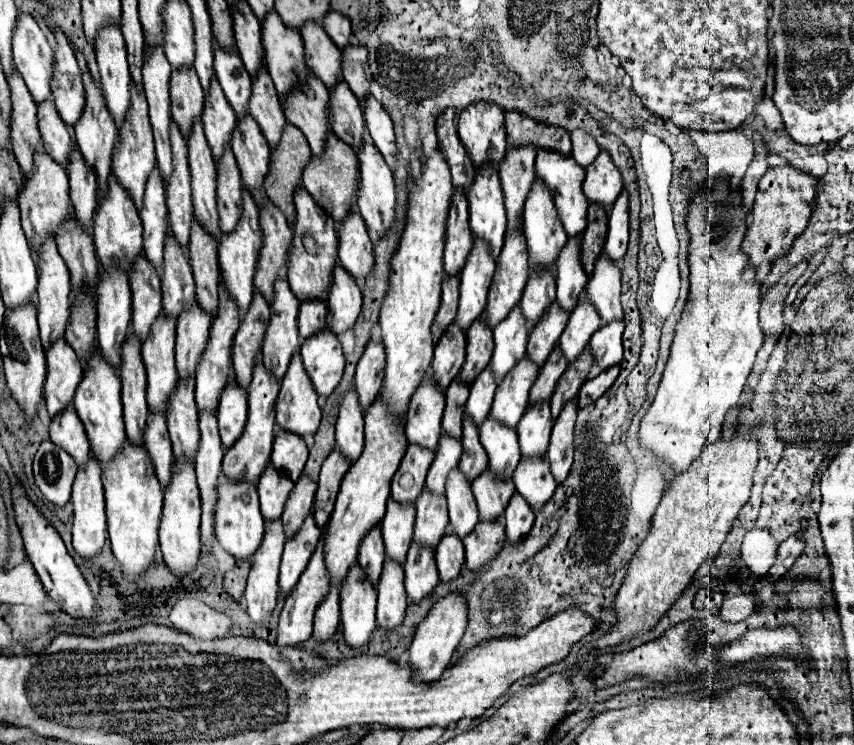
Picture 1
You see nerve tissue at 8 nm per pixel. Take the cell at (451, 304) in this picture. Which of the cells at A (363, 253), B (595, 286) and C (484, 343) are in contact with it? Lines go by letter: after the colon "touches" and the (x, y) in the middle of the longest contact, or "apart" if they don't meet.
A: apart
B: apart
C: apart

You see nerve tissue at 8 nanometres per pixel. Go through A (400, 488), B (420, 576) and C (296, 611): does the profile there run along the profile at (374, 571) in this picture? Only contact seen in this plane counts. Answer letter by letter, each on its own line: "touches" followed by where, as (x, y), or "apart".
A: apart
B: apart
C: apart

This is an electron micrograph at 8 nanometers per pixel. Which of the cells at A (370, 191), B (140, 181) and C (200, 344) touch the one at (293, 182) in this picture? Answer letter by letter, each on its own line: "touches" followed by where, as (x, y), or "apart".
A: apart
B: apart
C: apart

